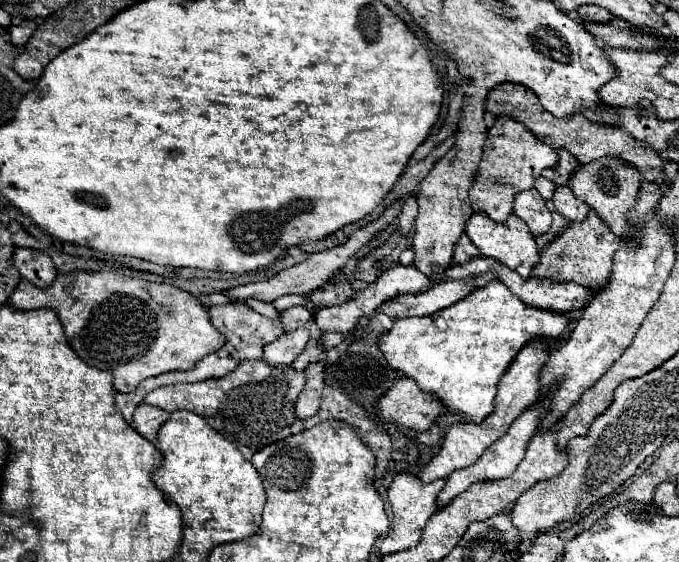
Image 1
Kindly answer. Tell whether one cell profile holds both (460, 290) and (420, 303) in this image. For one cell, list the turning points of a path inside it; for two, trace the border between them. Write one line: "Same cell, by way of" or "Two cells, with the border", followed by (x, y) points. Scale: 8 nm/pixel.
Same cell, by way of (441, 300)

